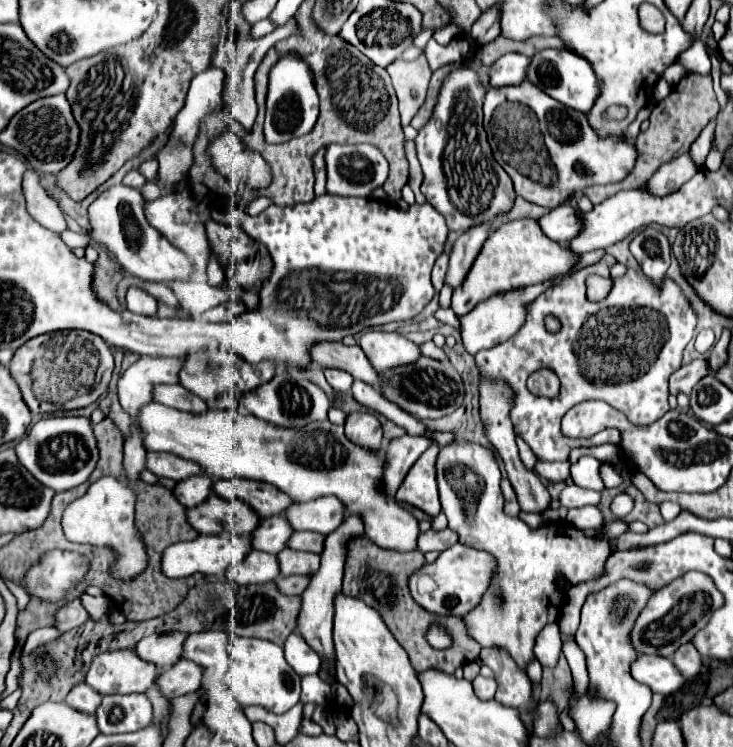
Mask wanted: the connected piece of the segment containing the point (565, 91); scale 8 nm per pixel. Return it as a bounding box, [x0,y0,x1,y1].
[528,50,602,112]

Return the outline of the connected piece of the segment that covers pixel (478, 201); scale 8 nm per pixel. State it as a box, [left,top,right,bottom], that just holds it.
[416,68,516,232]

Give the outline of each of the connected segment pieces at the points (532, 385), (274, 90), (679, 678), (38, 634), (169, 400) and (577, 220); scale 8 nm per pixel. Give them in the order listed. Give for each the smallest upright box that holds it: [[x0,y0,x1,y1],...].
[[528,368,560,398],[264,54,318,144],[632,654,686,696],[24,628,62,654],[154,384,208,414],[538,204,584,244]]

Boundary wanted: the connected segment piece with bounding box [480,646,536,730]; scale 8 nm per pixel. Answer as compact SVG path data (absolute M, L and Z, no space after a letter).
M482 648L480 652L480 662L492 668L494 678L498 682L496 690L496 700L504 706L512 706L520 710L520 716L528 730L532 728L532 710L536 708L536 702L530 700L530 680L526 672L512 660L512 656L498 648Z

